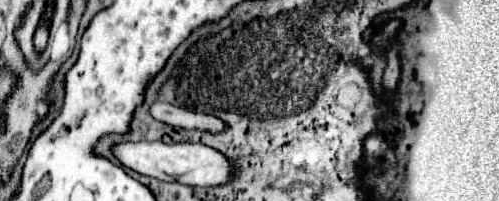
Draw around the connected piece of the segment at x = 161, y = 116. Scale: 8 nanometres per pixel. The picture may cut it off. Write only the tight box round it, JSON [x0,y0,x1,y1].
[151,102,223,134]

